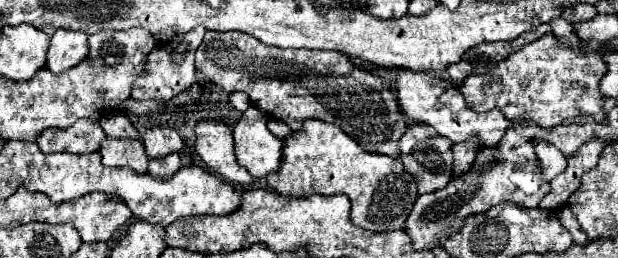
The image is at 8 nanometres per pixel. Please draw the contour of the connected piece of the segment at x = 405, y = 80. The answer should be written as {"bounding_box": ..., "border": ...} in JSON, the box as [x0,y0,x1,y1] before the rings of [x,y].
{"bounding_box":[395,70,509,148],"border":[[[395,70],[395,80],[397,80],[397,98],[403,114],[413,122],[433,126],[441,136],[447,136],[453,144],[475,138],[479,142],[479,148],[497,148],[505,130],[509,128],[507,118],[503,118],[499,110],[489,110],[481,114],[467,108],[467,104],[463,102],[463,94],[459,94],[459,88],[445,80],[437,80],[427,76],[425,72],[411,72],[411,70]]]}

